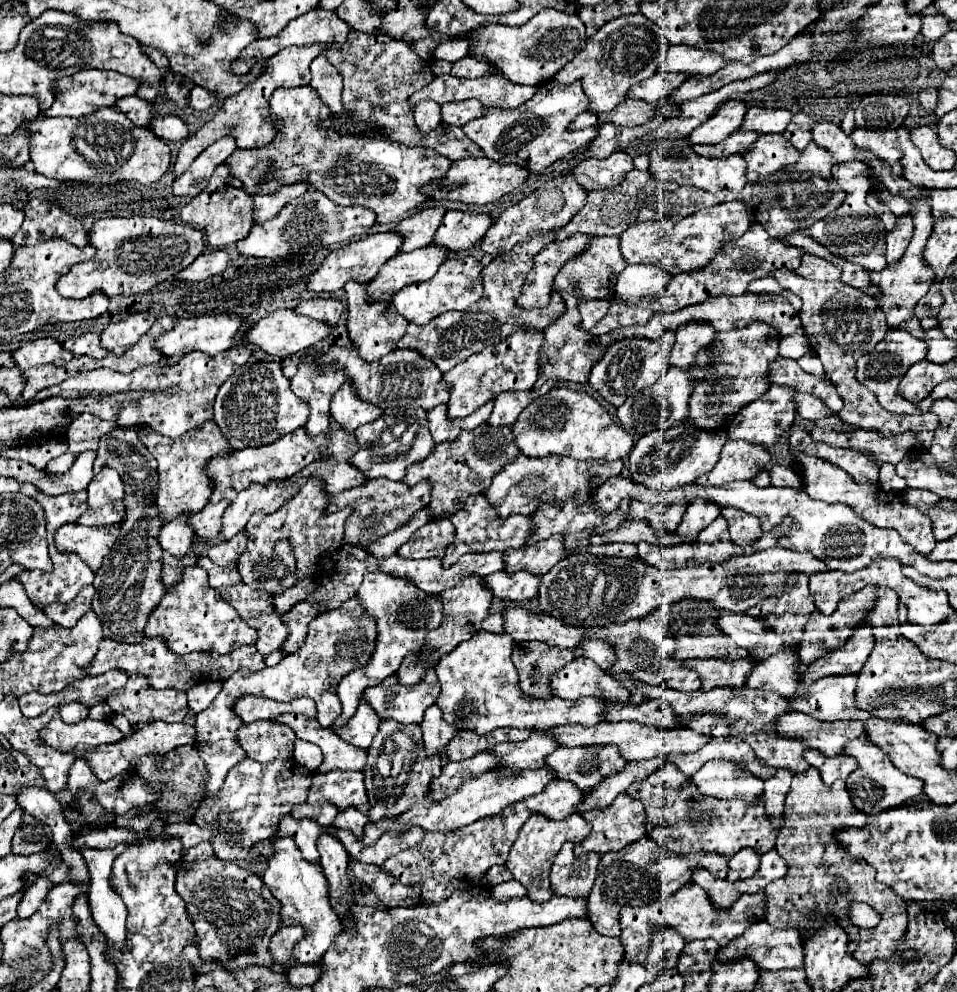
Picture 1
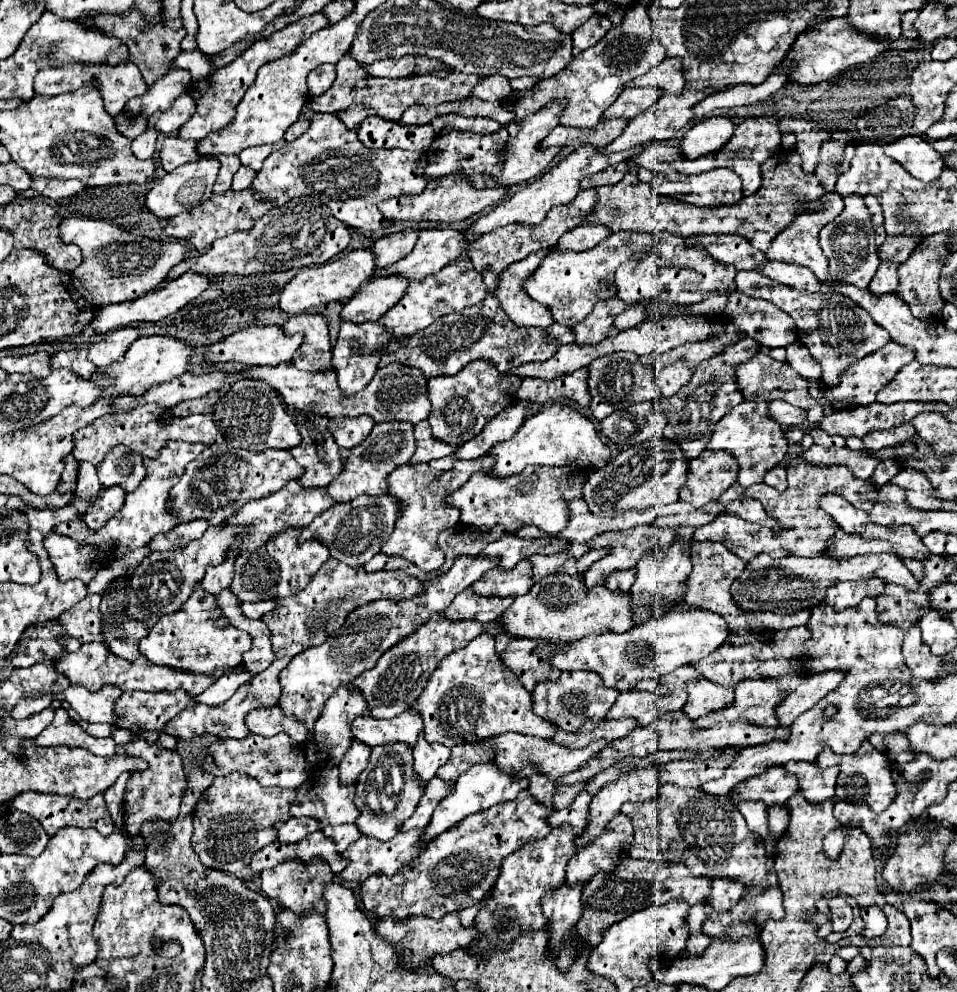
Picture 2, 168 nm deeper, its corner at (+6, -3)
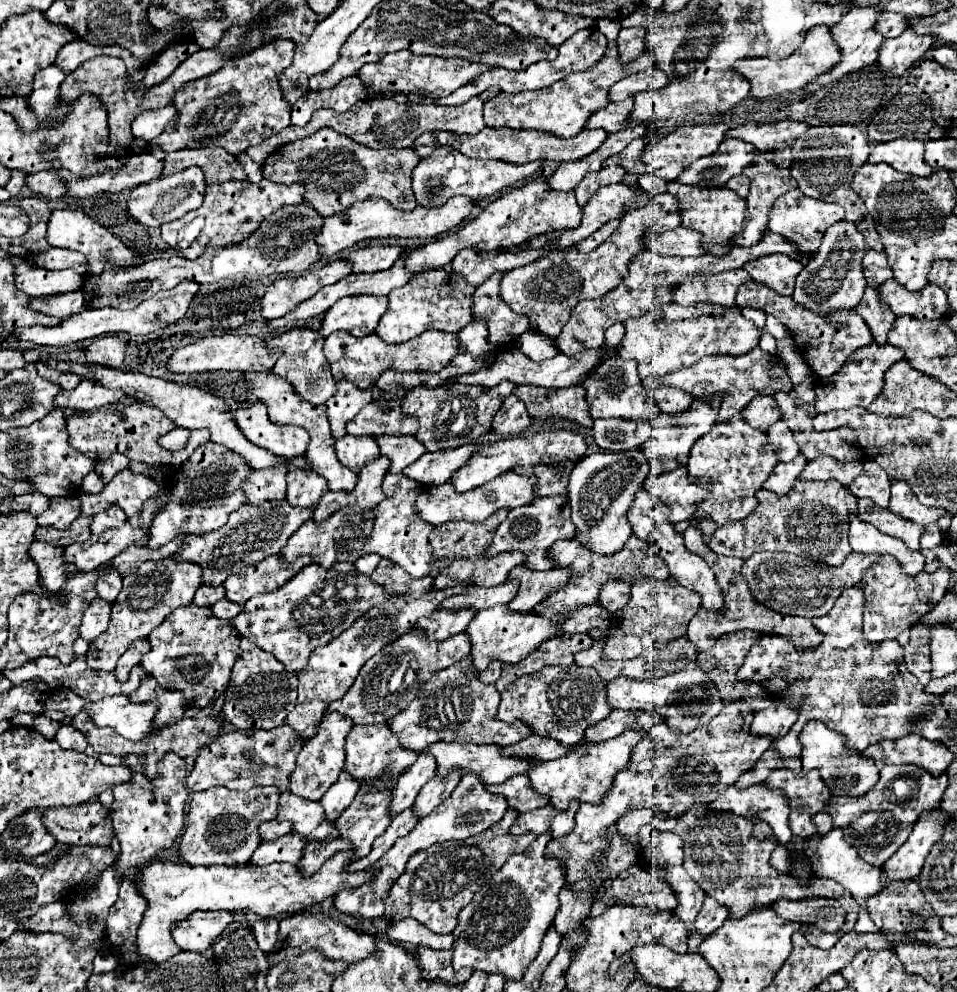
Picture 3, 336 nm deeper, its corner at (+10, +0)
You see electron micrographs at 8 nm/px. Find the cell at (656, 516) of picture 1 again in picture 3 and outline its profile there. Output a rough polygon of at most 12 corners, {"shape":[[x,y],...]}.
{"shape":[[629,538],[613,556],[561,540],[547,552],[569,582],[533,608],[561,624],[559,612],[597,604],[607,580],[665,580],[651,544]]}

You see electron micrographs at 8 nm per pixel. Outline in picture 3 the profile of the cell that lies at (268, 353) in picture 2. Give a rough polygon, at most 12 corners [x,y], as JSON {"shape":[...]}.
{"shape":[[207,336],[179,348],[175,374],[269,372],[279,358],[255,336]]}

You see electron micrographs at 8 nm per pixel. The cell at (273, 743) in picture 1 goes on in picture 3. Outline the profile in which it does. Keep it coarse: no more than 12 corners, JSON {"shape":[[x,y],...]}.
{"shape":[[287,724],[221,734],[187,788],[285,792],[301,748]]}

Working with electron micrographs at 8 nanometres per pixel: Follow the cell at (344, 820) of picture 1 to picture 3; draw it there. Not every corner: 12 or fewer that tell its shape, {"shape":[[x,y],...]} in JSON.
{"shape":[[349,840],[309,842],[297,870],[303,876],[319,872],[331,856],[349,850]]}

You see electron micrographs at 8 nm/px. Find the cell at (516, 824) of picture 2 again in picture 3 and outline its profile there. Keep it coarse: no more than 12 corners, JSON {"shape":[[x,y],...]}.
{"shape":[[519,812],[411,856],[385,918],[451,934],[459,910],[533,834]]}

